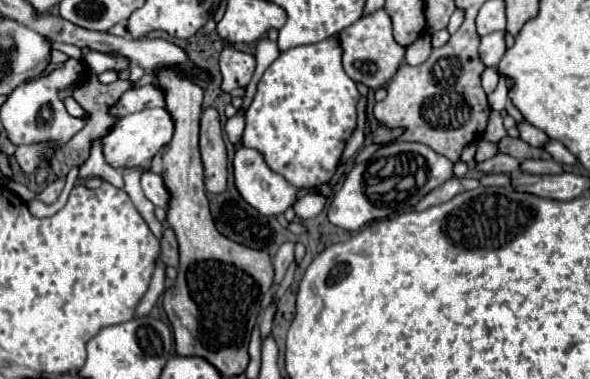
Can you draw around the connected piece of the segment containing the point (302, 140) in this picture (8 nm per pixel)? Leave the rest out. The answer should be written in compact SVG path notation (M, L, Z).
M337 35L321 43L293 47L281 53L279 59L273 61L269 69L263 73L257 85L257 93L245 113L247 125L243 133L243 145L261 151L265 155L267 165L299 189L329 183L329 179L337 169L341 151L355 129L355 119L357 119L355 107L359 97L361 95L357 91L355 81L349 79L341 67L341 47Z

